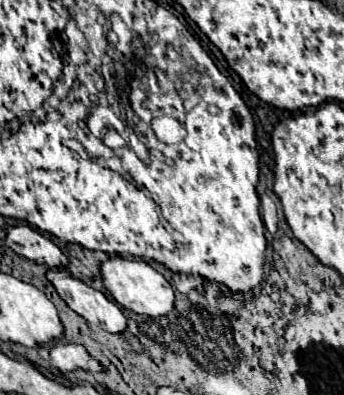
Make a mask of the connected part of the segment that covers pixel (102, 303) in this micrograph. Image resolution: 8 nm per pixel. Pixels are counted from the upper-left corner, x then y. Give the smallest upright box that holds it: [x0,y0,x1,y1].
[47,270,127,334]

